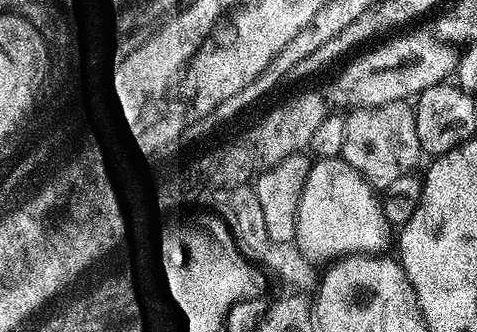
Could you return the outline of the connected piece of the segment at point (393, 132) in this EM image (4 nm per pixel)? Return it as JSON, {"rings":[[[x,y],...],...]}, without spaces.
{"rings":[[[394,100],[372,108],[353,108],[346,113],[345,146],[341,157],[357,174],[364,176],[371,187],[382,190],[402,176],[416,171],[415,163],[421,157],[417,142],[417,122],[414,107],[406,100]]]}

